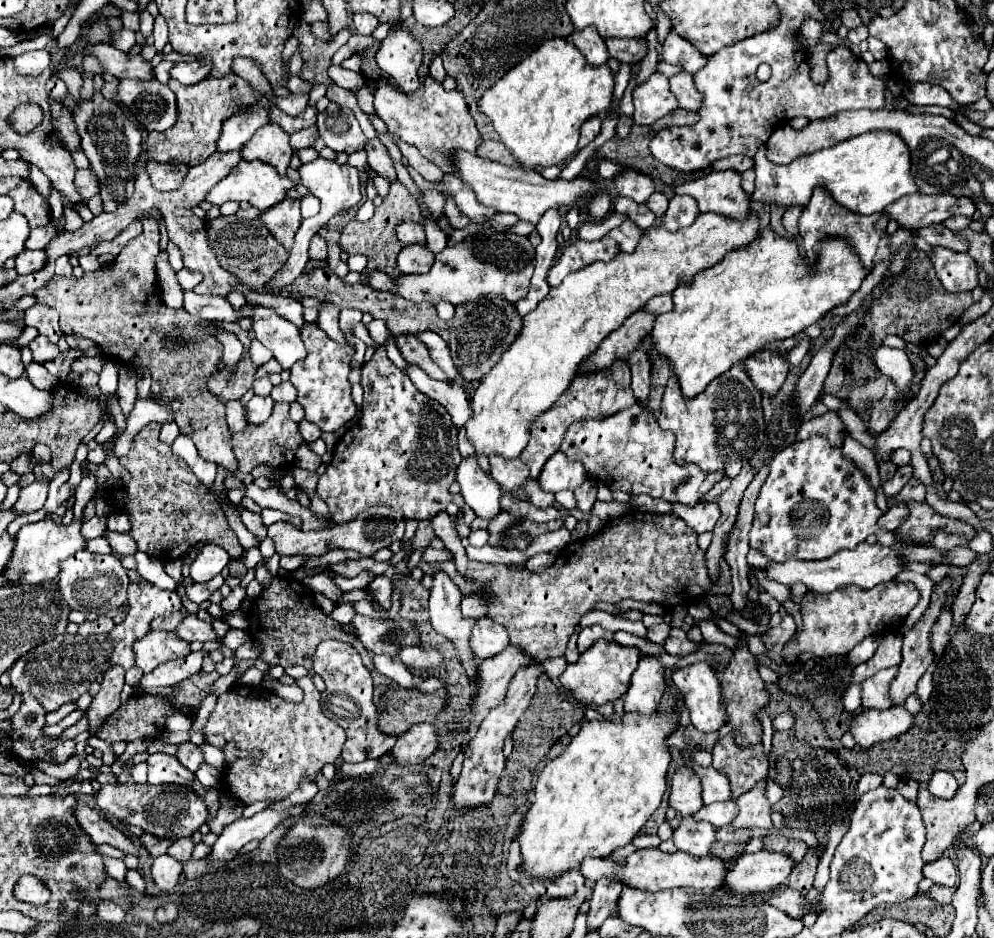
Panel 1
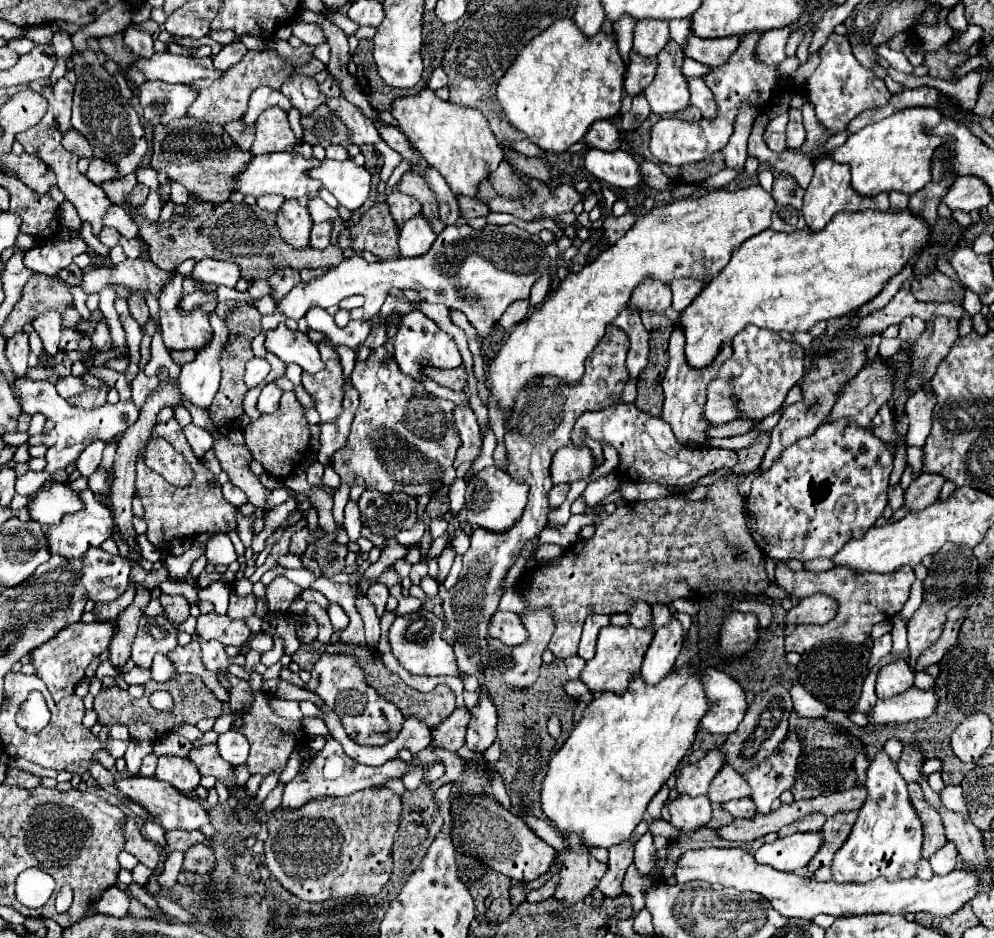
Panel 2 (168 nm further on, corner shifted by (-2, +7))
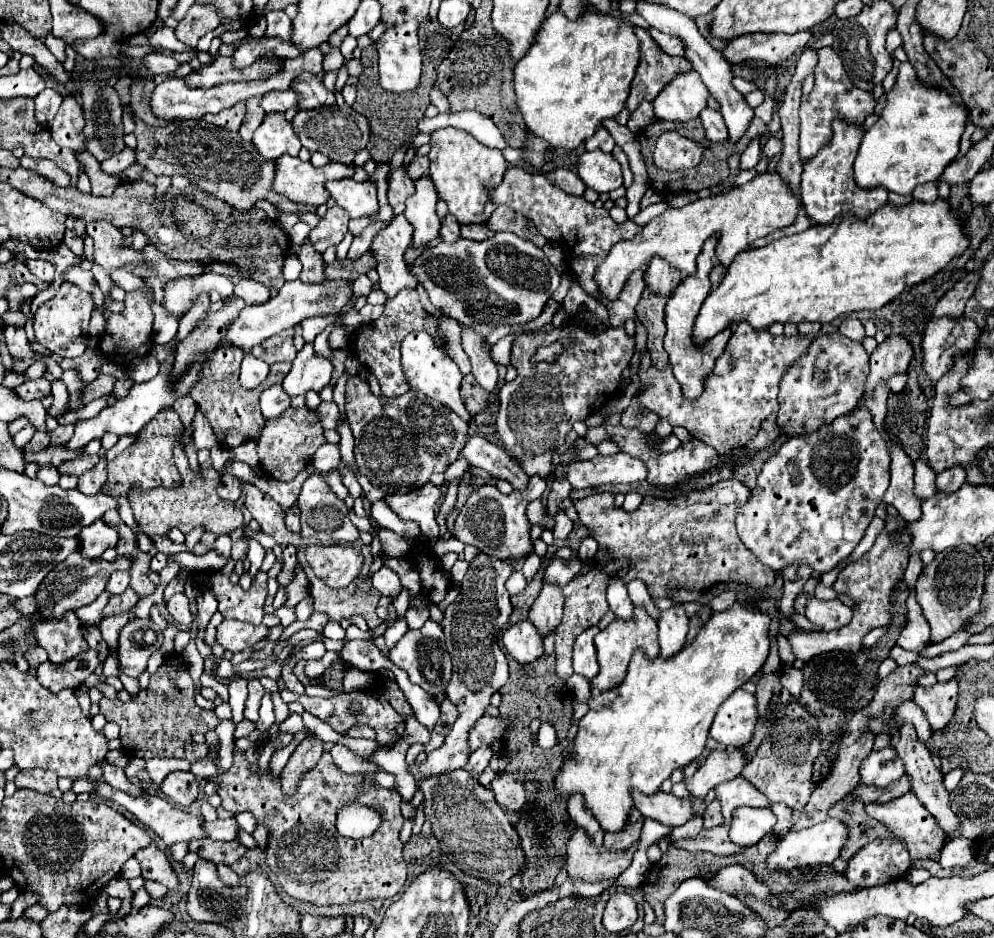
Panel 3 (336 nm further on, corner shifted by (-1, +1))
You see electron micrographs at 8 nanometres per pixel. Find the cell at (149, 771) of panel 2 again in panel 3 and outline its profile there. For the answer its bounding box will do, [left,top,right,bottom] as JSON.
[147,759,189,785]

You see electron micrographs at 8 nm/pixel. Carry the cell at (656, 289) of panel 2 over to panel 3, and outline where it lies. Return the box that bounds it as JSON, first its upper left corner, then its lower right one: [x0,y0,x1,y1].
[643,257,681,297]

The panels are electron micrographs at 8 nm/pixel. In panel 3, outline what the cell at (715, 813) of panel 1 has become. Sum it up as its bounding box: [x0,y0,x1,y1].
[729,807,775,845]

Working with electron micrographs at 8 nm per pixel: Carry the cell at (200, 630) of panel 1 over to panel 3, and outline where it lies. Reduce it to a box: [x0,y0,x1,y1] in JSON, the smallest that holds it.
[215,619,269,653]

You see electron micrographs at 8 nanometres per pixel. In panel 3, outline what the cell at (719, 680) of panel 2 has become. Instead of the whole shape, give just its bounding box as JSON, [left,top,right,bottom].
[711,689,757,747]

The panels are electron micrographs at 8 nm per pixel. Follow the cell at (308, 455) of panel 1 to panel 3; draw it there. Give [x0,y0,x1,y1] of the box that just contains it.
[297,473,359,543]

